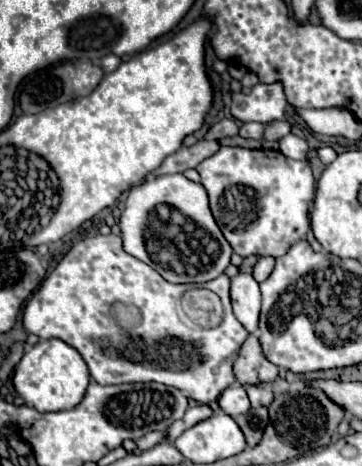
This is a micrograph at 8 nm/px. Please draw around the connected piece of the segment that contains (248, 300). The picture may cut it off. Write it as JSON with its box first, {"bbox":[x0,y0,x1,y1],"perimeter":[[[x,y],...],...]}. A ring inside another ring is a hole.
{"bbox":[231,274,261,332],"perimeter":[[[237,274],[231,280],[231,300],[237,320],[249,332],[257,332],[261,312],[261,292],[257,280],[251,274]]]}

